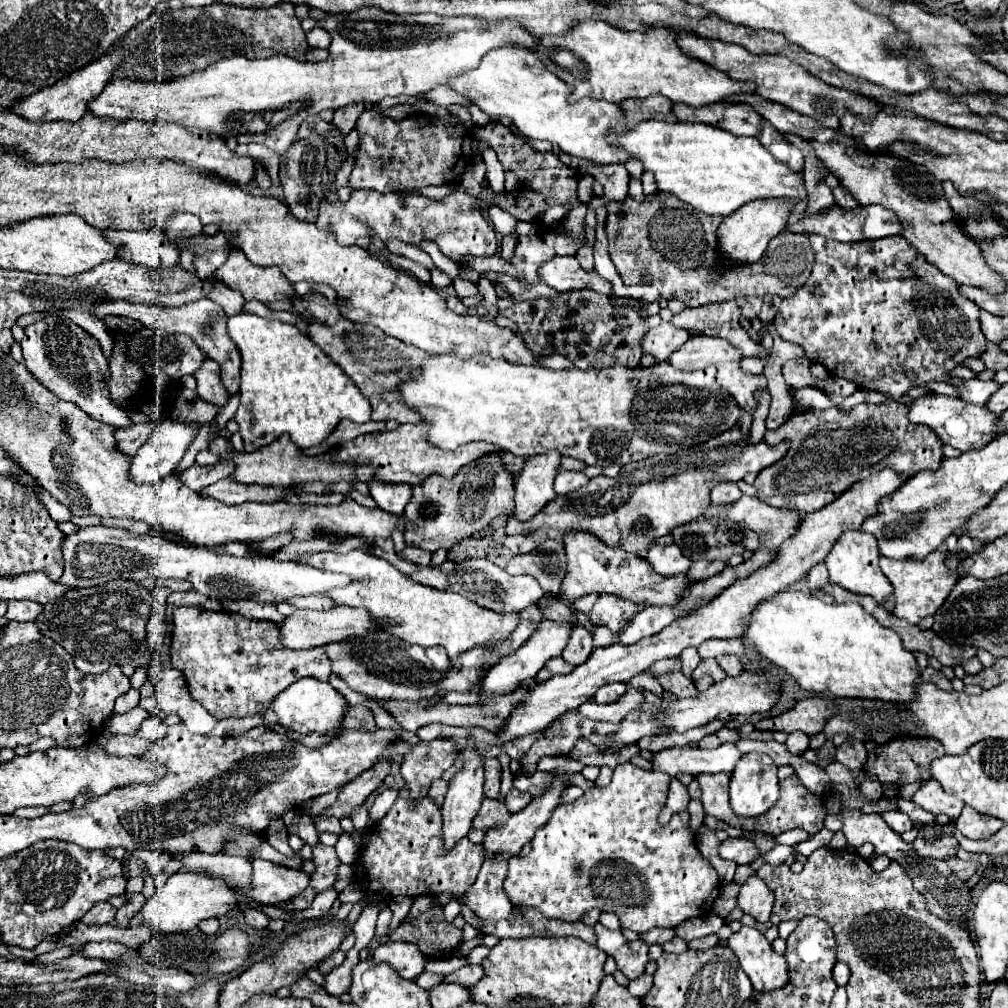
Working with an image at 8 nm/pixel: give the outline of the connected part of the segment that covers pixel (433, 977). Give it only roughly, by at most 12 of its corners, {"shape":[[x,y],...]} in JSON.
{"shape":[[423,972],[415,979],[425,990],[443,984],[444,976]]}

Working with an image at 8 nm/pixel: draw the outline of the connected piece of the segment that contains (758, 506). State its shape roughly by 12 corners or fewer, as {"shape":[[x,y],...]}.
{"shape":[[756,496],[728,508],[710,506],[706,518],[744,522],[760,548],[776,550],[794,536],[802,516],[772,508]]}

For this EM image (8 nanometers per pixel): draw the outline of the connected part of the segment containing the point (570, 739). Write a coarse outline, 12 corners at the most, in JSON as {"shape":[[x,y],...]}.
{"shape":[[584,716],[558,718],[522,756],[536,766],[544,756],[570,756],[584,738],[598,750],[610,746],[618,724]]}

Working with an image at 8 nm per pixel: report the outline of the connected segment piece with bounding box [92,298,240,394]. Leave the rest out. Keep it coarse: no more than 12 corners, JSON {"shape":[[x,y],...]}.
{"shape":[[202,298],[178,308],[96,302],[92,314],[140,320],[190,336],[214,362],[230,394],[240,352],[222,306]]}

